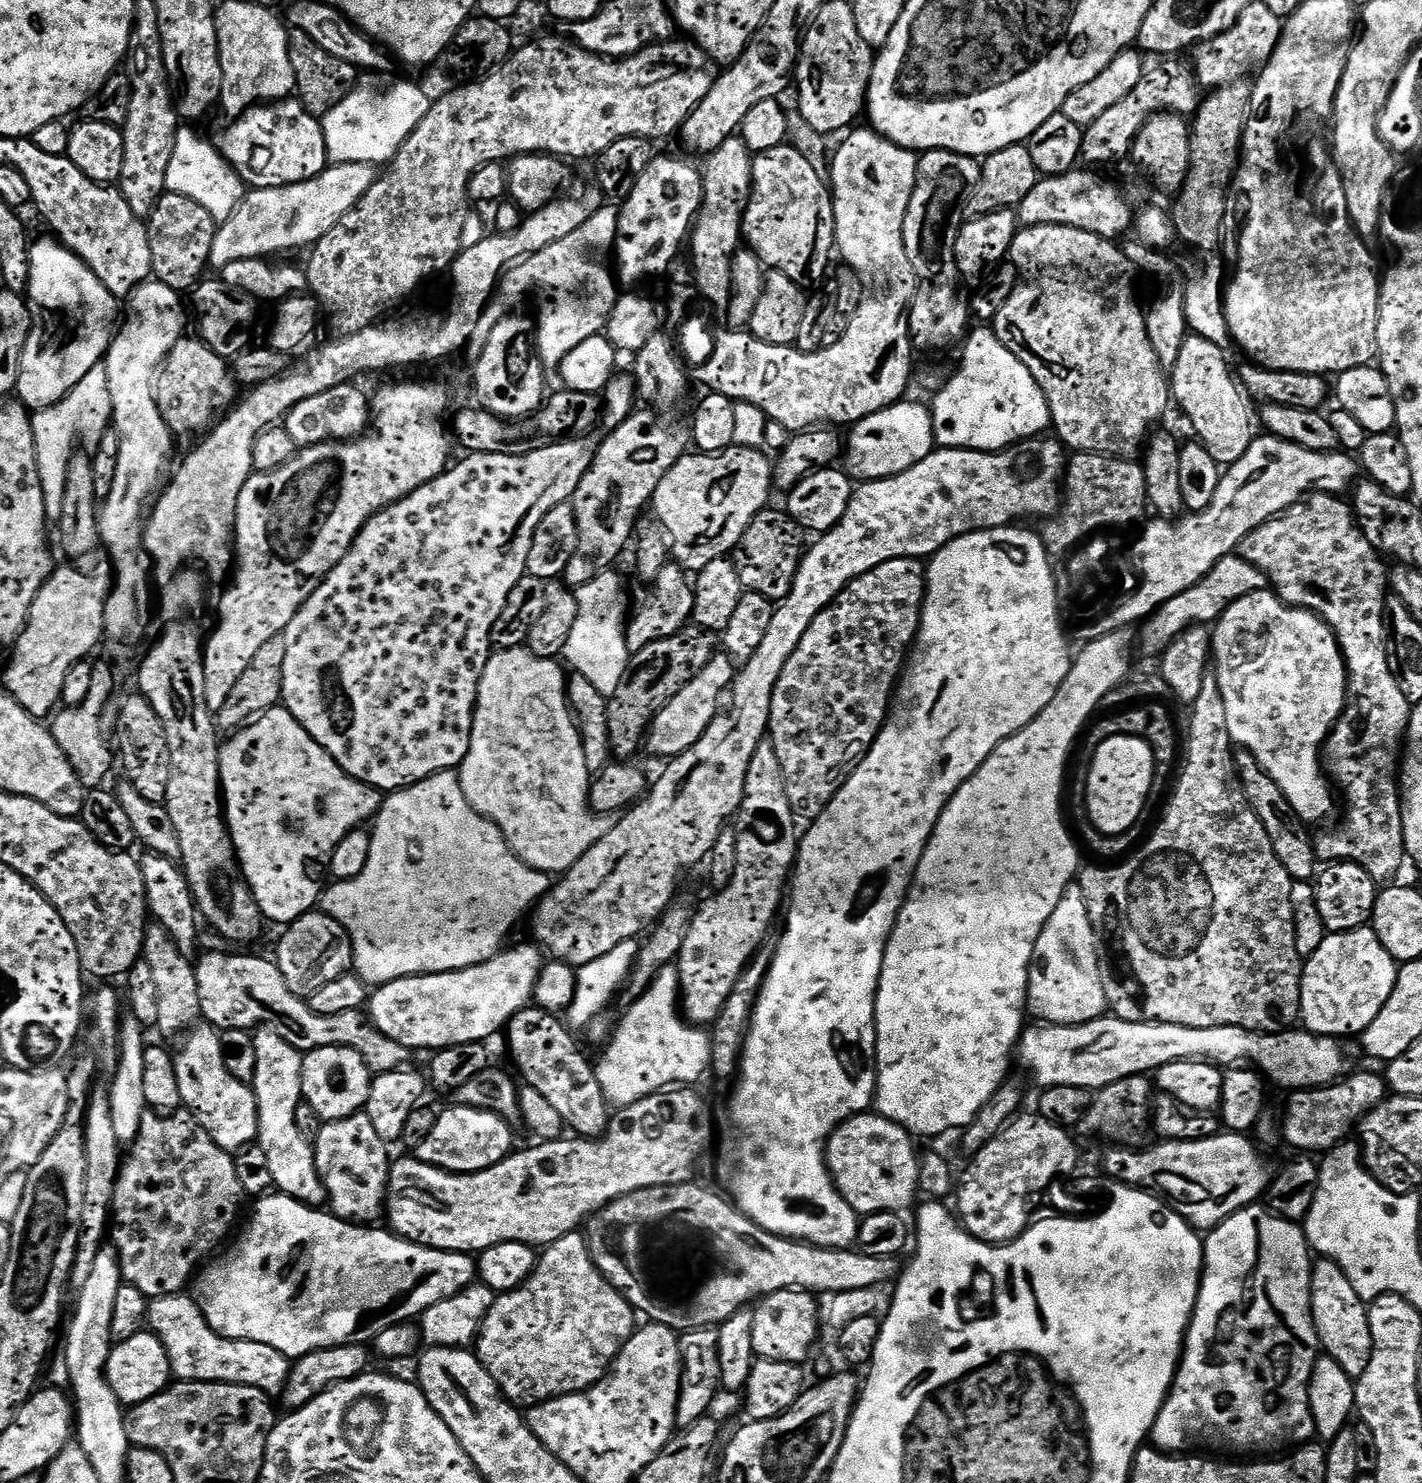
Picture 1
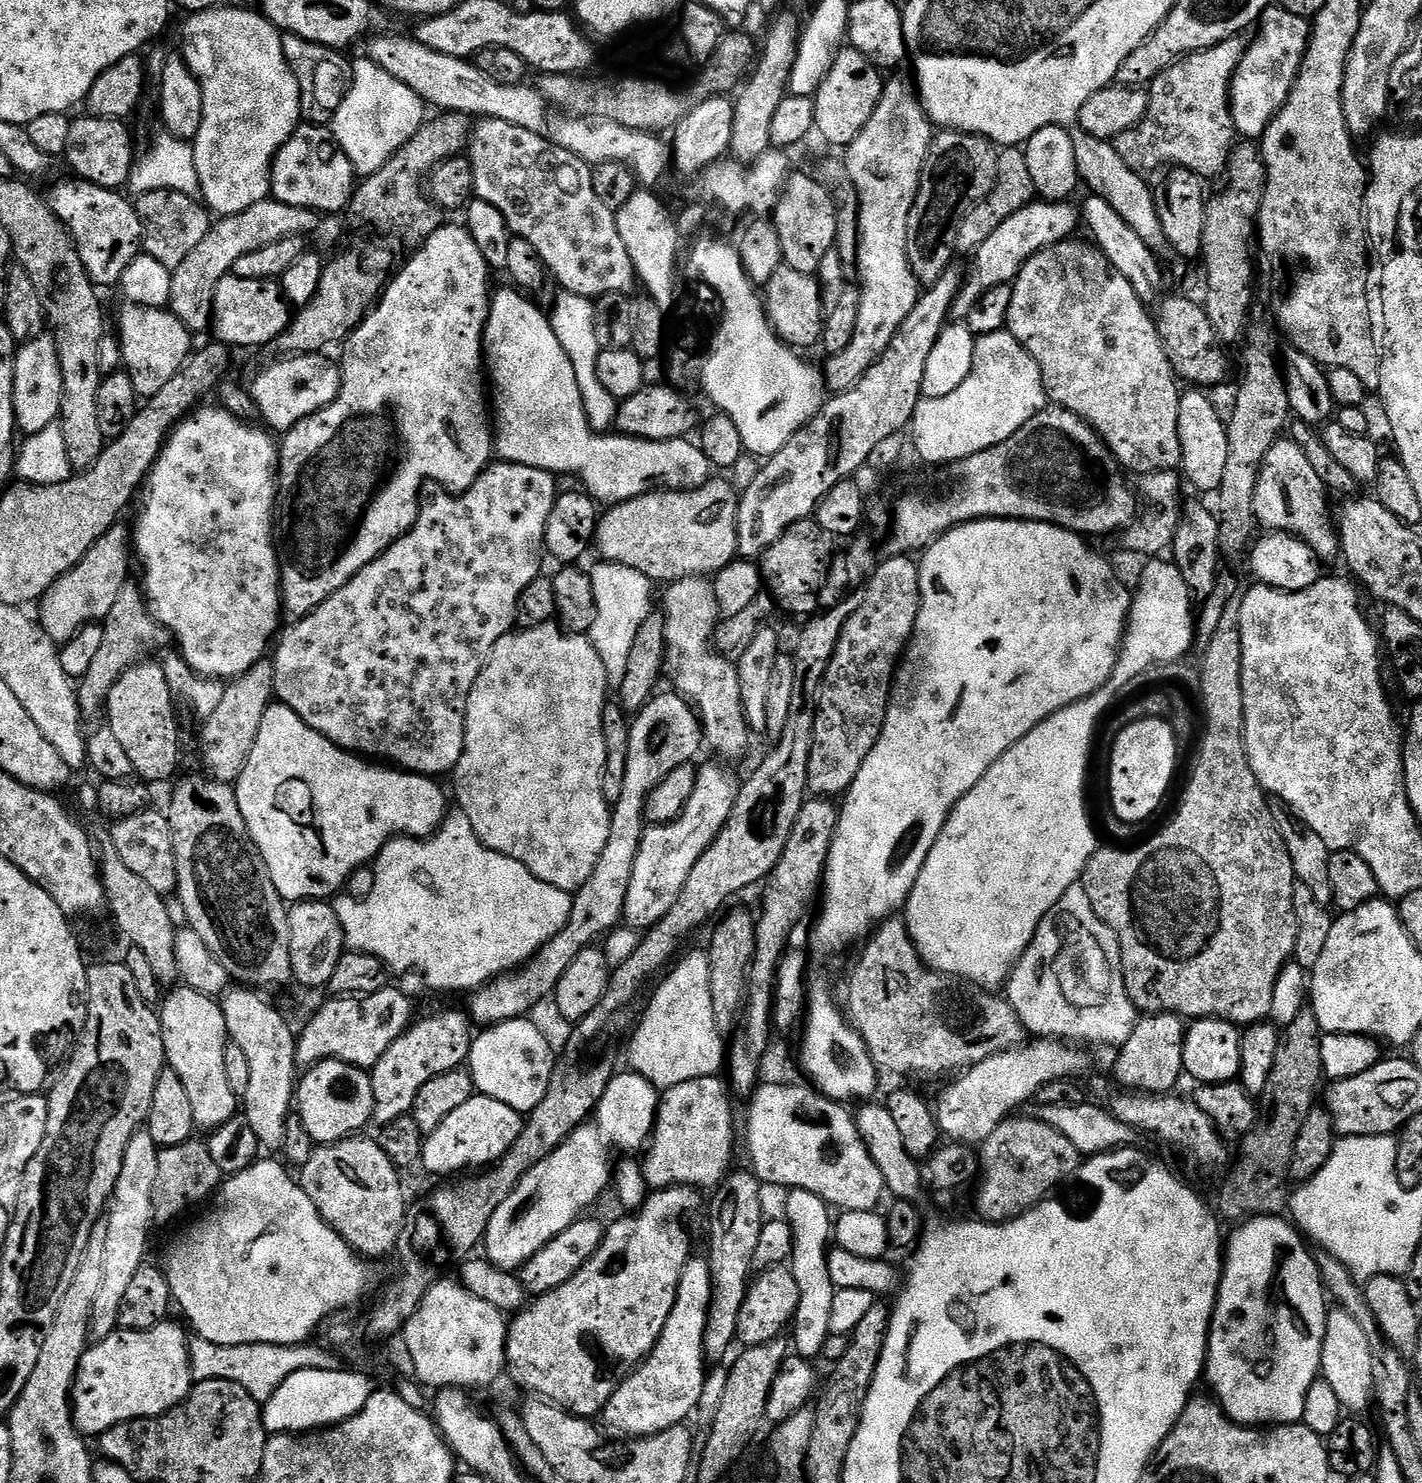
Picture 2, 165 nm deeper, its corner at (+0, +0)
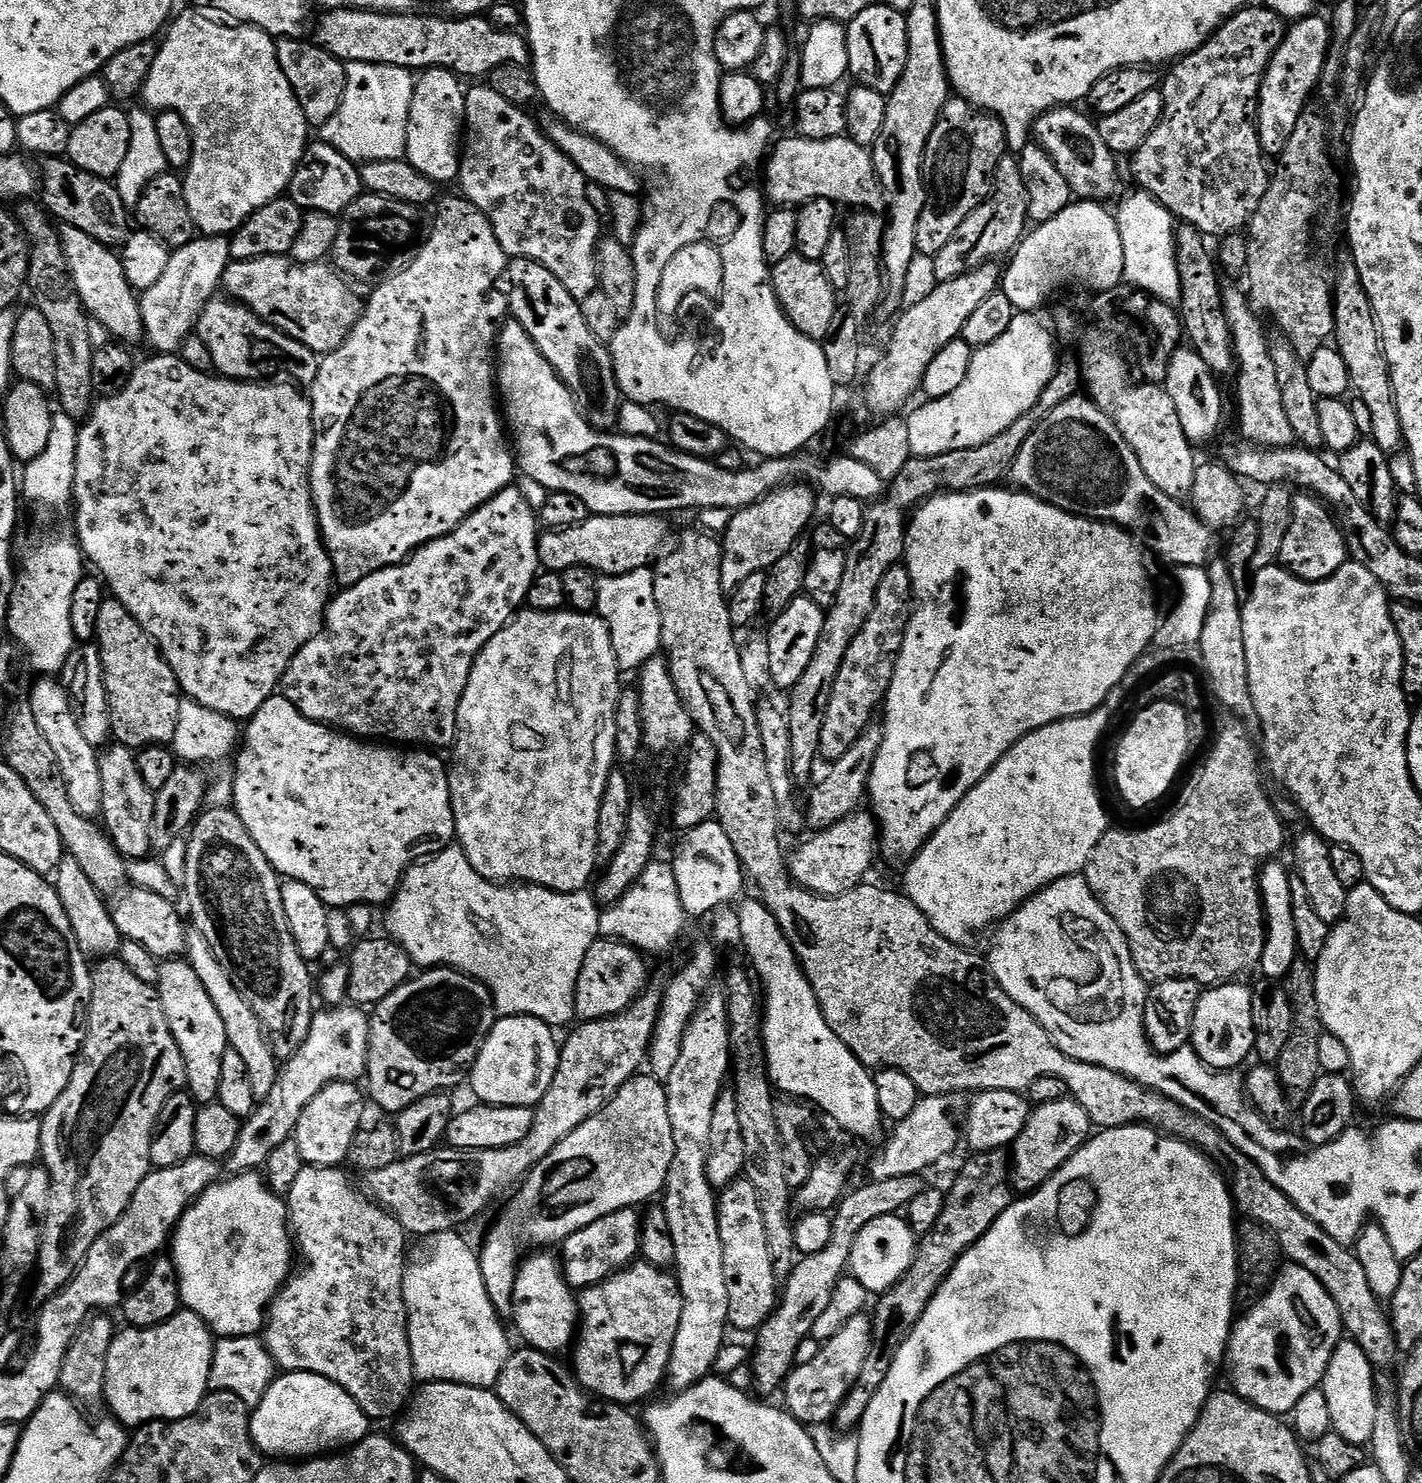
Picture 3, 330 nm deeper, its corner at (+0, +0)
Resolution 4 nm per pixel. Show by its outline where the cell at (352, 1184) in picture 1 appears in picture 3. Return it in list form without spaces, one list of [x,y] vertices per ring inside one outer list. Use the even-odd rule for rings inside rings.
[[[305,1166],[286,1194],[288,1222],[299,1255],[300,1252],[304,1255],[304,1265],[291,1273],[273,1297],[262,1327],[262,1339],[277,1369],[318,1374],[342,1386],[342,1390],[346,1390],[367,1414],[369,1421],[376,1422],[390,1419],[396,1411],[399,1413],[414,1392],[408,1311],[404,1301],[406,1233],[386,1209],[367,1195],[352,1192],[344,1170],[340,1166]]]

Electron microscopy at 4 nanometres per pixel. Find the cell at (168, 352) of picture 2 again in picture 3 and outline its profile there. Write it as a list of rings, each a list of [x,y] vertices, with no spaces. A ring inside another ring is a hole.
[[[60,224],[58,231],[60,245],[64,257],[68,259],[68,269],[84,311],[108,331],[109,337],[129,346],[136,346],[139,340],[141,343],[145,334],[140,301],[137,293],[128,284],[126,270],[119,255],[108,245],[90,238],[90,234],[78,230],[78,226]]]

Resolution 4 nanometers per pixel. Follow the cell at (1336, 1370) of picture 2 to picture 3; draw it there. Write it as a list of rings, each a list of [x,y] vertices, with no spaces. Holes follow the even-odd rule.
[[[1350,1338],[1341,1339],[1340,1345],[1330,1358],[1330,1366],[1326,1366],[1322,1387],[1326,1394],[1326,1402],[1330,1402],[1332,1431],[1351,1444],[1371,1445],[1378,1395],[1375,1374],[1377,1375],[1374,1365],[1362,1350],[1362,1346],[1358,1346]]]

